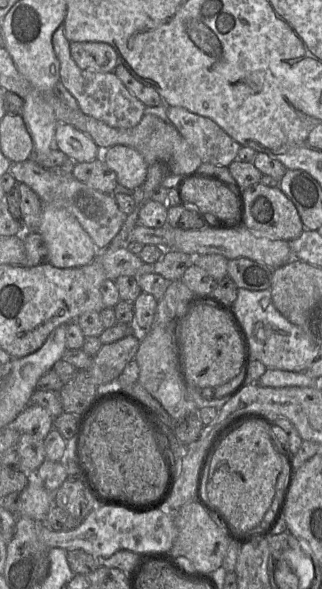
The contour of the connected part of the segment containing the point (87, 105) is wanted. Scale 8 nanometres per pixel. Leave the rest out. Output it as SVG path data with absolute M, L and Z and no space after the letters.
M64 23L54 32L52 45L60 62L60 81L75 97L84 114L114 128L132 128L141 121L146 106L126 88L114 72L93 72L77 66L71 57L70 42L65 36Z

